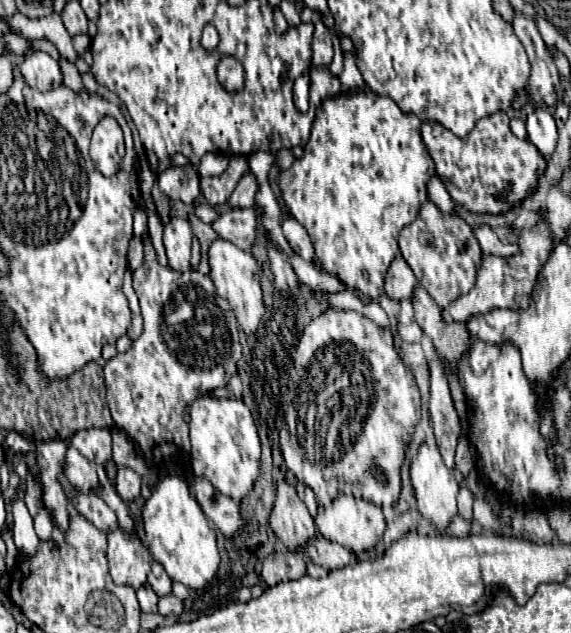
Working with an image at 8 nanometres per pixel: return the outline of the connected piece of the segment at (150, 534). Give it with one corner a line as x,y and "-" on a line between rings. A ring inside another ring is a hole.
169,475
153,485
151,495
143,505
143,529
153,559
165,567
173,581
191,589
201,589
217,573
219,551
215,545
215,531
195,497
189,493
189,485
183,477

